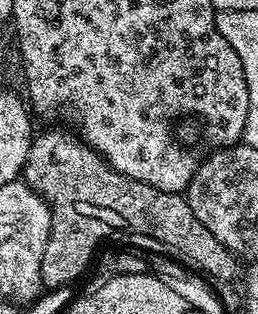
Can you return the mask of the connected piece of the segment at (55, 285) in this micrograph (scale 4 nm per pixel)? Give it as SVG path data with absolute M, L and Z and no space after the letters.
M68 129L65 130L45 130L42 134L40 131L40 133L34 137L31 148L27 152L25 166L21 169L21 178L23 181L49 205L49 211L51 212L51 232L47 236L47 249L43 252L43 268L41 269L41 284L46 291L58 289L60 286L73 286L74 283L76 283L76 278L88 268L89 261L91 261L92 258L94 261L95 255L98 253L99 247L102 244L137 244L133 242L139 241L140 238L150 238L150 240L153 241L153 247L151 247L152 253L173 258L175 261L181 263L186 270L204 276L206 279L212 280L212 278L214 278L217 282L229 282L236 276L237 262L239 262L238 255L228 250L196 219L195 214L182 195L163 192L159 188L151 188L151 184L143 184L139 180L131 180L131 176L123 176L115 168L111 168L111 164L101 154L96 154L87 143L82 142L76 133L70 132Z

